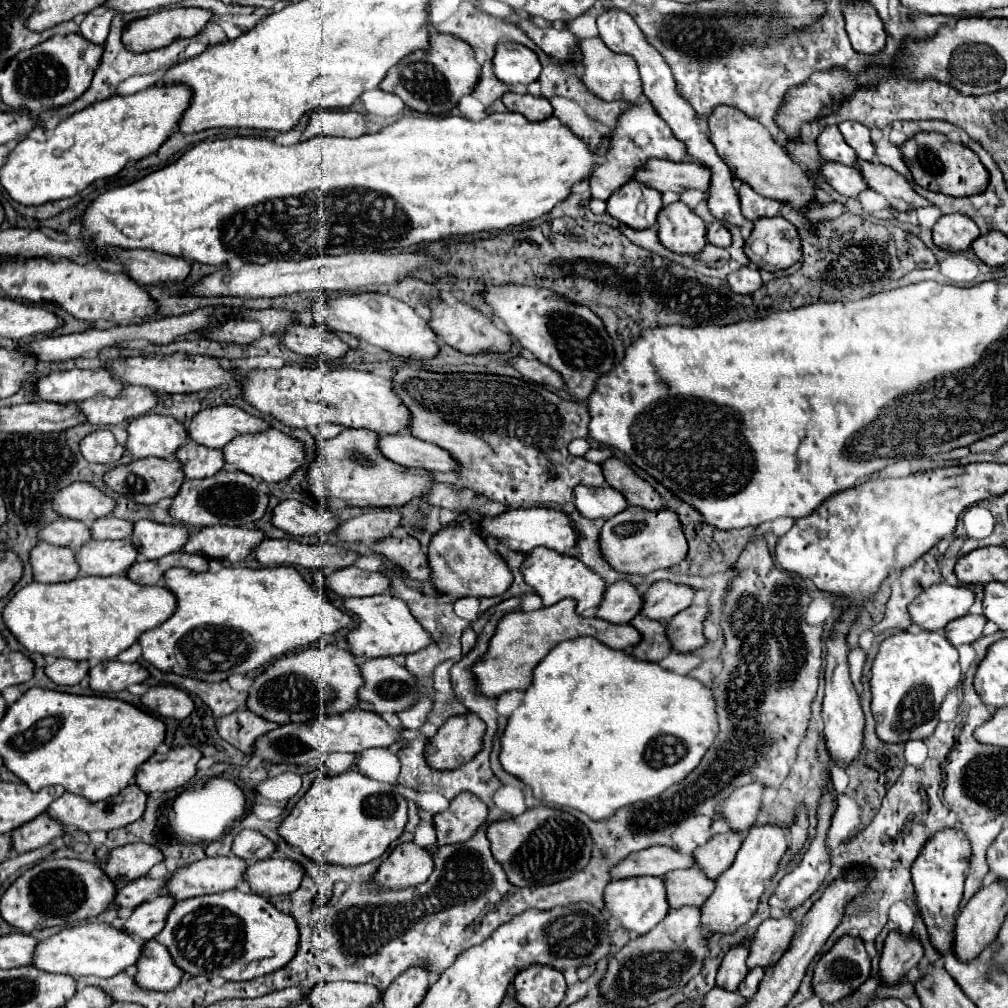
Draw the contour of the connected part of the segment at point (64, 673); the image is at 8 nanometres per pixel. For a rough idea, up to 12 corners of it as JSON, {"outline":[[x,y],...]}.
{"outline":[[56,658],[44,668],[60,686],[74,686],[88,674],[88,662]]}

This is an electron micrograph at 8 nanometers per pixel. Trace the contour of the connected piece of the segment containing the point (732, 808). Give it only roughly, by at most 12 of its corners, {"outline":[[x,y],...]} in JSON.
{"outline":[[762,784],[736,788],[722,806],[730,830],[754,824]]}

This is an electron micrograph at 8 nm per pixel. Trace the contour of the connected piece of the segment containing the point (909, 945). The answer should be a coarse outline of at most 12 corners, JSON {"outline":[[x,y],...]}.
{"outline":[[888,932],[880,956],[880,974],[900,982],[922,962],[918,936]]}

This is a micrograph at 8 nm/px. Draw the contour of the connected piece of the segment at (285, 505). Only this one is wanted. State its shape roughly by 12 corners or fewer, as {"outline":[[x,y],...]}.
{"outline":[[298,500],[272,510],[272,526],[290,536],[334,532],[332,514]]}

